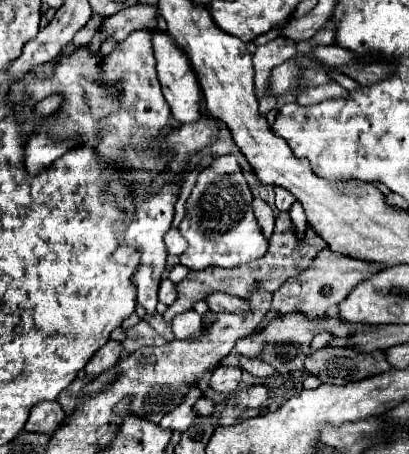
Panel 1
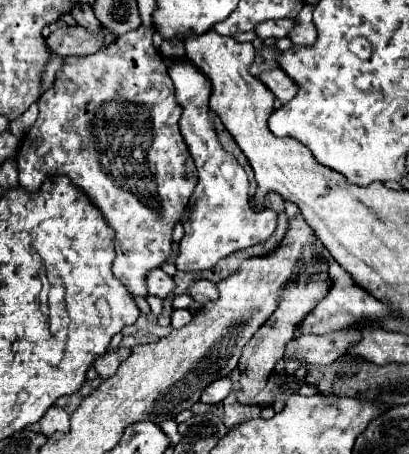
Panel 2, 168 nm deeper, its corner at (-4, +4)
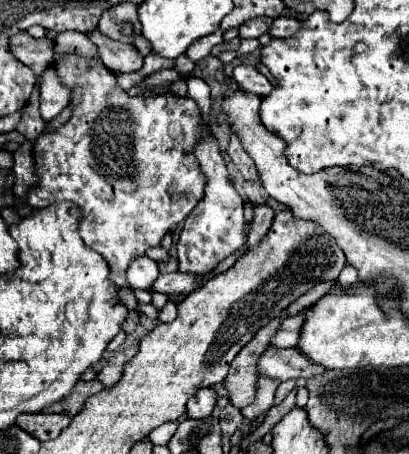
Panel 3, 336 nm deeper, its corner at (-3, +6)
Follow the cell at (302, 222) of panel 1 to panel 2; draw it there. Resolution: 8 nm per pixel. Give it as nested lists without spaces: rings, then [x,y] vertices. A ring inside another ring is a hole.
[[[316,239],[314,249],[317,254],[321,256],[324,255],[327,259],[329,265],[328,277],[330,277],[330,283],[332,283],[332,285],[330,285],[328,295],[314,307],[314,311],[310,311],[310,313],[306,315],[306,319],[300,321],[300,325],[298,325],[298,331],[300,331],[300,333],[326,335],[326,333],[330,333],[330,331],[346,329],[346,327],[350,327],[352,323],[356,323],[358,319],[380,319],[380,317],[390,315],[390,309],[388,309],[384,303],[380,303],[378,299],[372,299],[370,293],[366,293],[364,289],[360,289],[360,287],[352,281],[352,277],[332,259],[329,251],[318,239]]]

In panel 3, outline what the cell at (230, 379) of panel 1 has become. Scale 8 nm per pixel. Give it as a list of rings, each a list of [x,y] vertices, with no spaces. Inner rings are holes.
[[[201,389],[201,393],[195,393],[187,405],[187,415],[193,419],[201,419],[201,417],[209,417],[213,407],[217,401],[217,393],[215,389]]]

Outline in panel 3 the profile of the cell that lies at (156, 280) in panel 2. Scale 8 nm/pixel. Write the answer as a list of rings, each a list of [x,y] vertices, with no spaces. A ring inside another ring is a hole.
[[[137,257],[127,271],[127,281],[131,285],[131,289],[141,289],[141,291],[151,291],[153,281],[157,281],[159,277],[159,265],[157,261],[149,259],[149,257]]]

